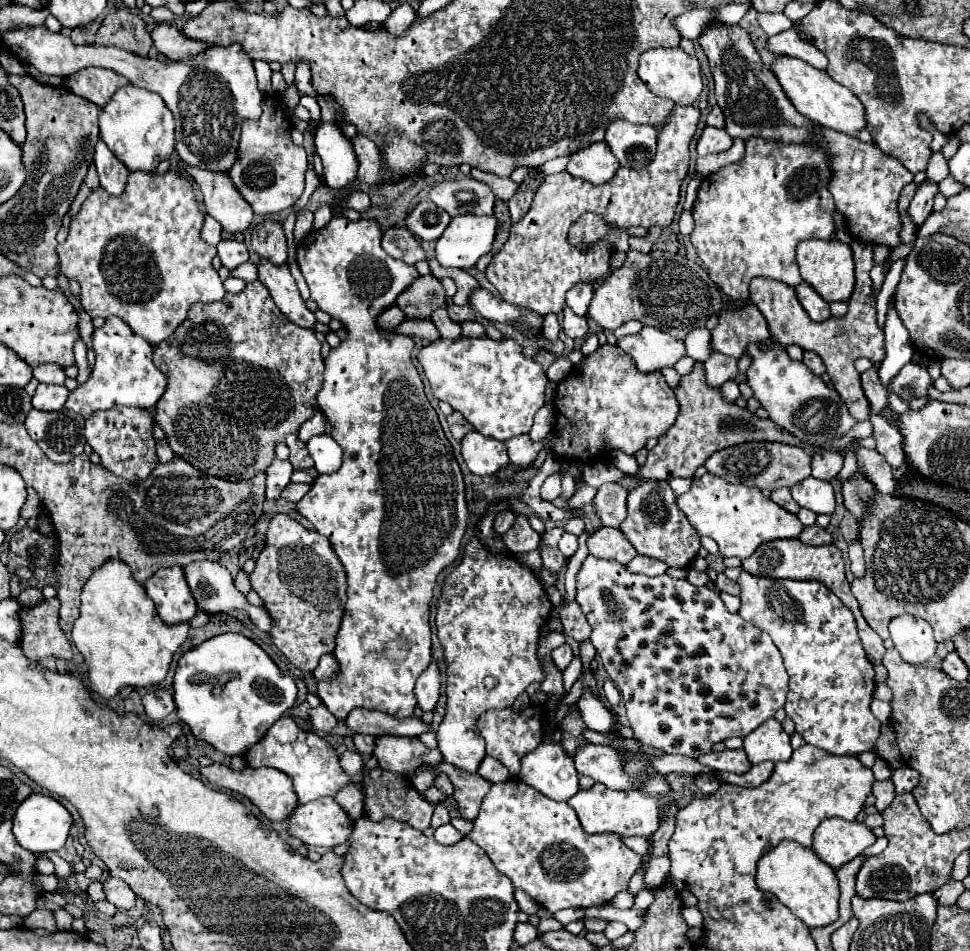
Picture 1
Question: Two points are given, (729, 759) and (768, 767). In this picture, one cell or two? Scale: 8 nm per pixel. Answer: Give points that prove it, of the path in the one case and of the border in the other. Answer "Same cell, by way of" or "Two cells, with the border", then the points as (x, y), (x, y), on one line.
Two cells, with the border (719, 774), (720, 772), (729, 772), (742, 775), (748, 772), (748, 770), (750, 770), (750, 768), (753, 765)

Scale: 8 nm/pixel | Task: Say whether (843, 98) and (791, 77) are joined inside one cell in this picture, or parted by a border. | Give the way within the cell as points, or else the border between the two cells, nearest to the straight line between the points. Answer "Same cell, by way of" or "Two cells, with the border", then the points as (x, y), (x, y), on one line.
Same cell, by way of (829, 100), (797, 77)

